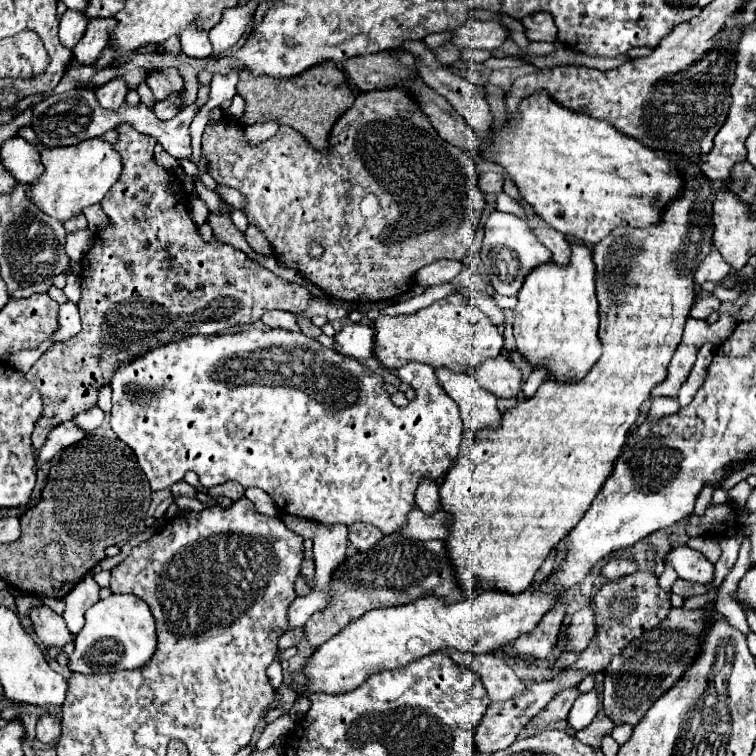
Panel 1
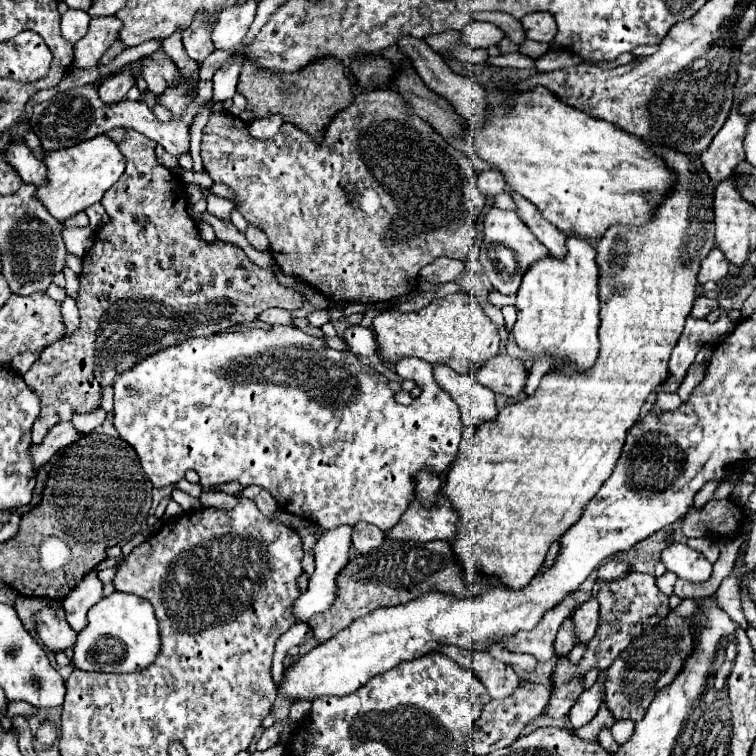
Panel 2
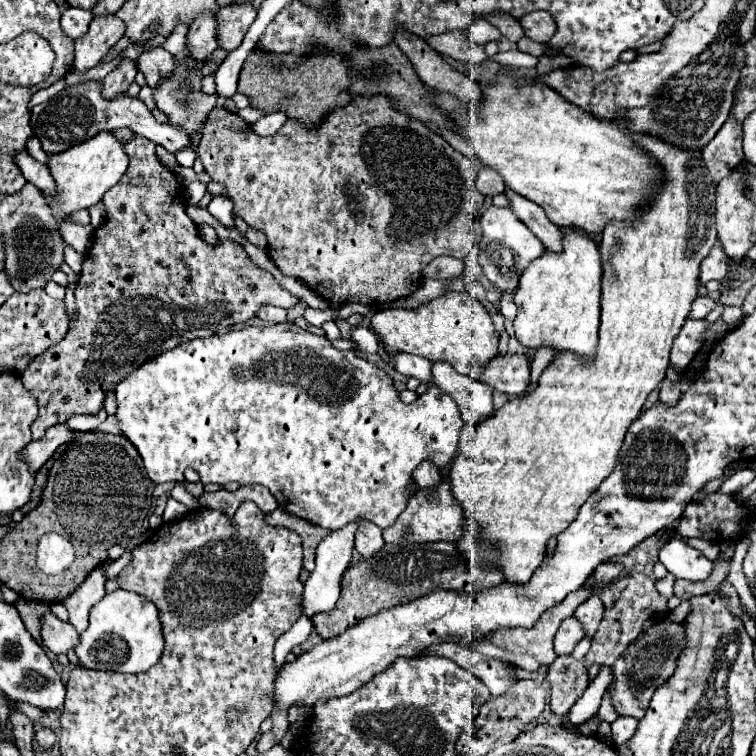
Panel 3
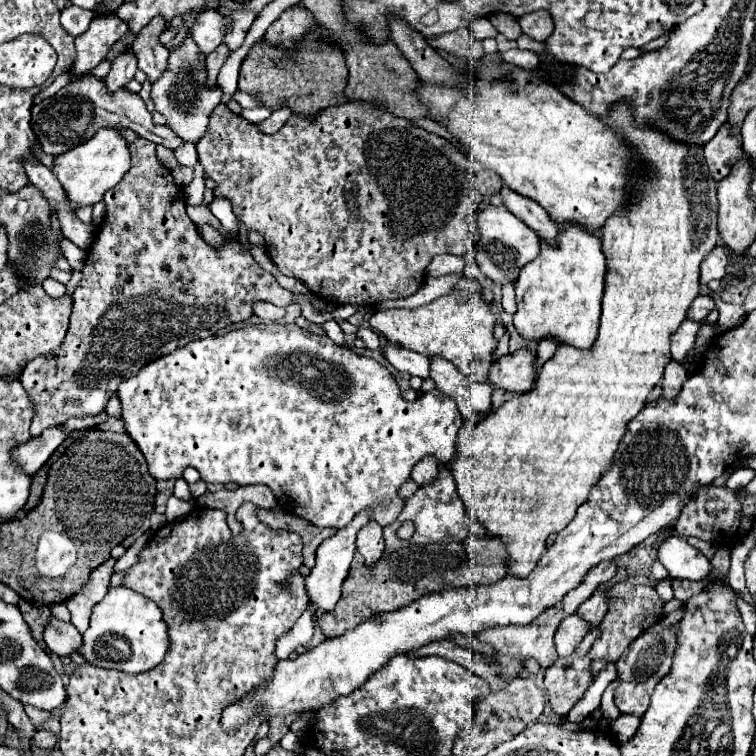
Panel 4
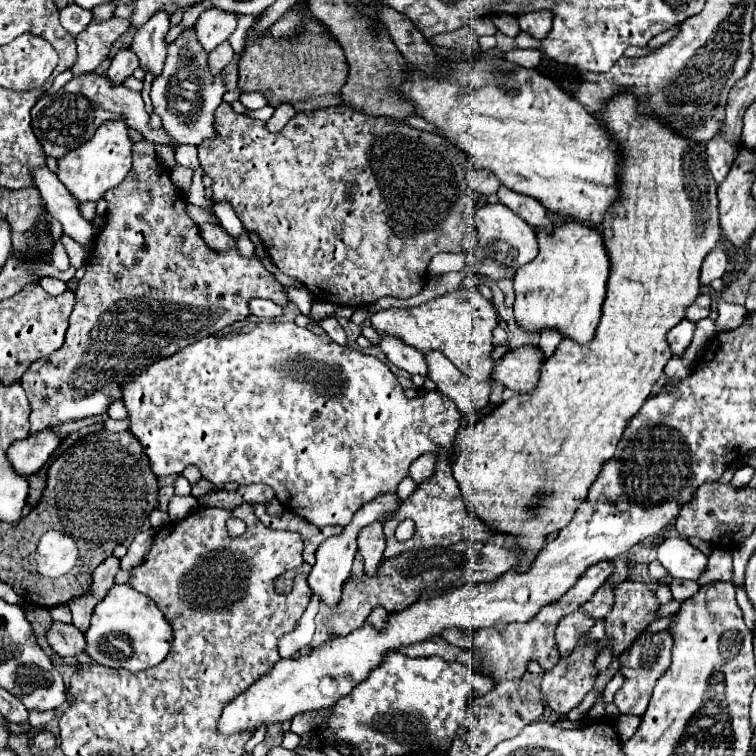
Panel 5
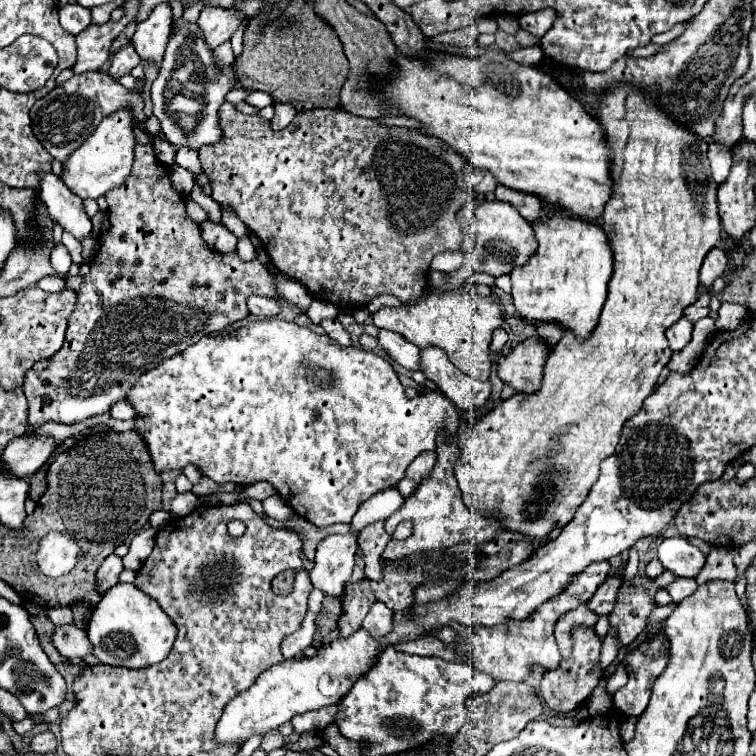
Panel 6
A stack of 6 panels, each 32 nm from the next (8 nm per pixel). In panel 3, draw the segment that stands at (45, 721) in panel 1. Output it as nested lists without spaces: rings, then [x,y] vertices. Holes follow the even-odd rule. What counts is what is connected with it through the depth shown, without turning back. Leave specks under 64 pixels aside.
[[[42,728],[42,730],[36,732],[34,740],[36,740],[42,748],[52,748],[54,742],[56,742],[56,734],[54,734],[50,728]]]

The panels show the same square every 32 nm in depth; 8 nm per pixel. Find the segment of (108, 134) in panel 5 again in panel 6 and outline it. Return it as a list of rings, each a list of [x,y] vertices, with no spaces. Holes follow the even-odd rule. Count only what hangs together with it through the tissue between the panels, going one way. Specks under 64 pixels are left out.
[[[118,108],[116,112],[108,114],[104,122],[88,136],[88,140],[74,150],[68,160],[64,162],[64,184],[82,200],[94,198],[98,200],[108,190],[114,190],[124,184],[124,180],[130,176],[132,164],[134,164],[134,148],[136,148],[136,120],[132,116],[132,108]]]

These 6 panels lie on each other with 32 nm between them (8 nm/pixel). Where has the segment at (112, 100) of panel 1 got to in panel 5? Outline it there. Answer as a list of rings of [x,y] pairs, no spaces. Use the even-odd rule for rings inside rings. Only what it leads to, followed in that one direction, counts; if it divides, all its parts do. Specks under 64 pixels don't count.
[[[122,48],[112,58],[112,64],[108,68],[108,78],[112,80],[112,84],[122,84],[124,78],[132,76],[132,72],[134,72],[134,68],[138,68],[138,64],[140,64],[140,60],[136,60],[136,54],[132,52],[132,48]]]

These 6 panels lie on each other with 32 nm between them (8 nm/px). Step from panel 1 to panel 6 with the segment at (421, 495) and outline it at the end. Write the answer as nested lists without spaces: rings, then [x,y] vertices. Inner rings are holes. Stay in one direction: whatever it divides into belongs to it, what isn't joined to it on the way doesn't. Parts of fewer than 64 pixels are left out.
[[[424,452],[412,460],[412,464],[406,470],[406,478],[414,478],[414,482],[420,482],[434,466],[436,462],[436,452]]]

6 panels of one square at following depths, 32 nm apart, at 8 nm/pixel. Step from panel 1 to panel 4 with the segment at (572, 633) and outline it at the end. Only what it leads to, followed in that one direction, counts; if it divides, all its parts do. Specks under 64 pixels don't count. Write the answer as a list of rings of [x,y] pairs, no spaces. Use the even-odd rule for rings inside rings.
[[[600,588],[598,592],[594,592],[594,596],[588,598],[584,604],[580,604],[580,608],[578,608],[578,614],[580,614],[584,620],[588,620],[588,622],[592,624],[592,628],[598,626],[600,620],[602,620],[602,618],[606,616],[606,612],[608,612],[608,600],[604,600],[604,590],[606,590],[606,588]]]

